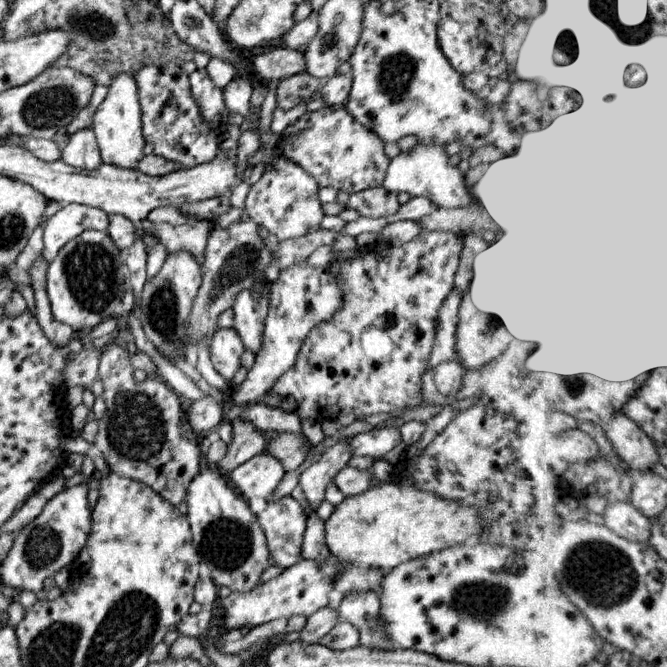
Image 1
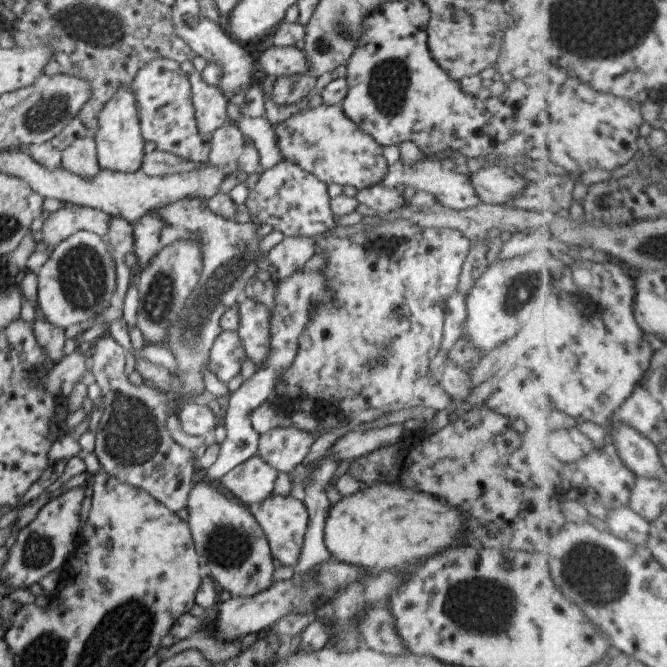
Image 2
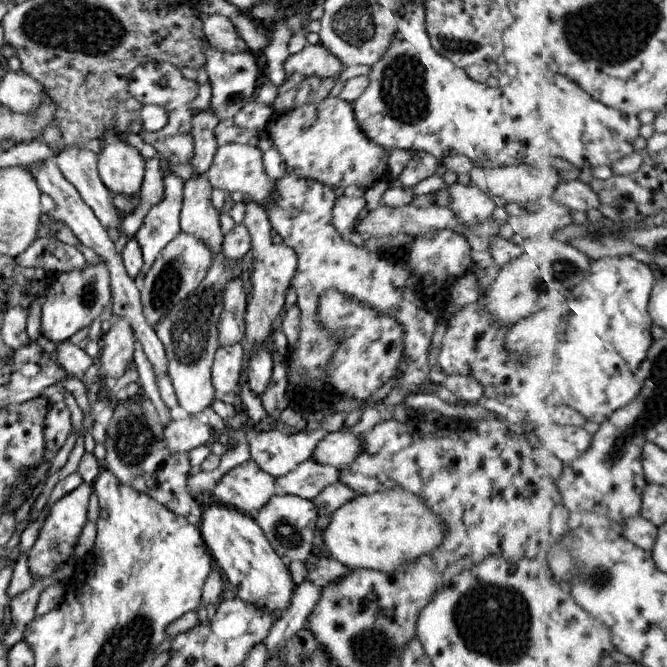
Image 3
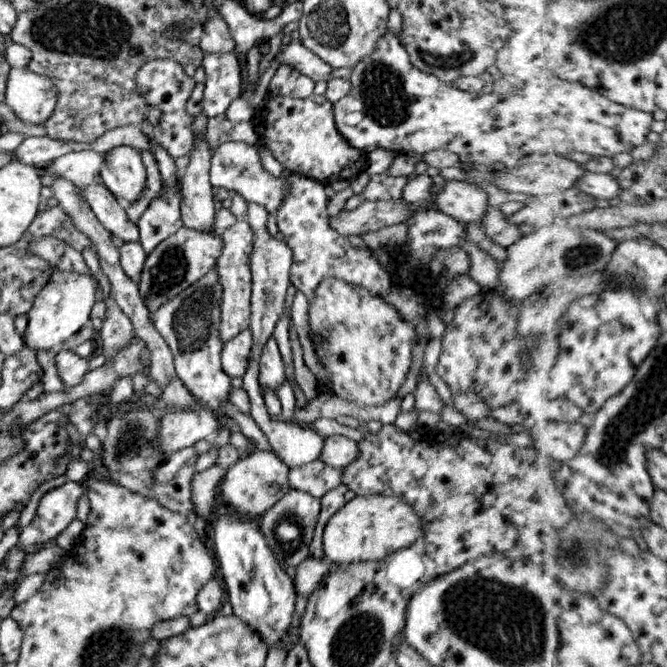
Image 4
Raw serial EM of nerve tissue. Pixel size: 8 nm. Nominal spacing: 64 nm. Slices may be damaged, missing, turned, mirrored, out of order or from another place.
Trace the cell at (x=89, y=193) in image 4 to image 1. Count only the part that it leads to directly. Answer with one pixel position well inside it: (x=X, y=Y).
(x=83, y=152)

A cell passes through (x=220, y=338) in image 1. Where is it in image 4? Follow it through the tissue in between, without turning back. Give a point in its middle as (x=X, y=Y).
(x=235, y=355)

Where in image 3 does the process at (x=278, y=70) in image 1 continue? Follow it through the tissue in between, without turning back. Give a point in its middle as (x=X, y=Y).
(x=313, y=59)

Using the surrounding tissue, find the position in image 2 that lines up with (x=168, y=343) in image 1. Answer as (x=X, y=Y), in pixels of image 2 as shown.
(x=164, y=345)

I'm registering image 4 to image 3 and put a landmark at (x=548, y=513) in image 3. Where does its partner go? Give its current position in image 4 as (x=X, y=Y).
(x=550, y=514)

